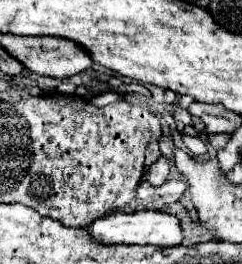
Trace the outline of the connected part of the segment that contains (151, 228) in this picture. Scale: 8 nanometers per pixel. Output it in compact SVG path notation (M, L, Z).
M116 211L112 215L104 215L96 221L92 221L92 225L86 225L84 231L94 241L100 241L104 245L124 243L124 245L172 247L172 245L180 245L180 241L182 241L182 229L180 229L178 219L174 215L168 215L168 213L162 213L162 211L136 211L136 213Z

